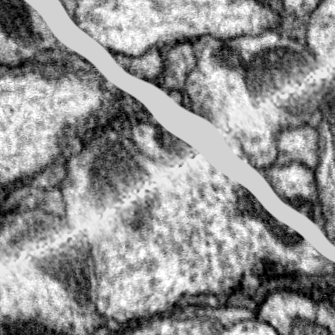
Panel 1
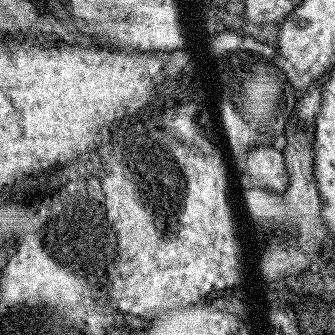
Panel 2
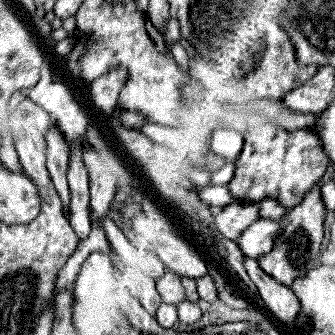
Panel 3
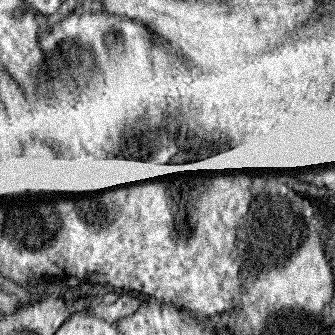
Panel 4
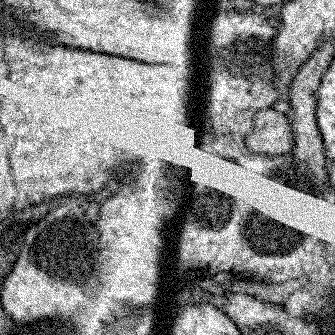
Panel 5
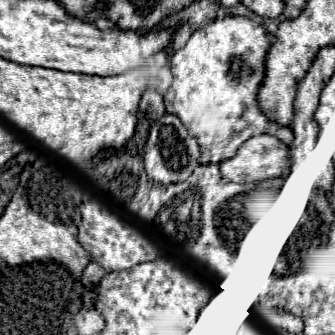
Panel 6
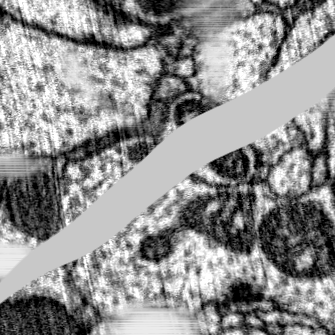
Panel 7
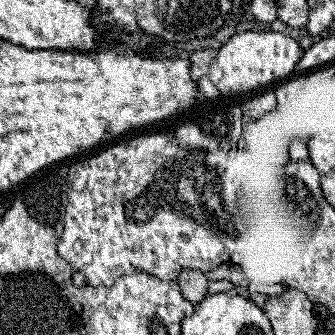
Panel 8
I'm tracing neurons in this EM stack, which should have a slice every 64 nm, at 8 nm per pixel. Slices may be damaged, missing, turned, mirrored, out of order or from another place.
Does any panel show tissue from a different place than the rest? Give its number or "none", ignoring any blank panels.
3

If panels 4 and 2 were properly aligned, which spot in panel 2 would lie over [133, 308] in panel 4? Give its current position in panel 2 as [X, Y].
[222, 307]

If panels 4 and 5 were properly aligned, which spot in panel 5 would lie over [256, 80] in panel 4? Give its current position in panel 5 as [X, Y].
[88, 83]

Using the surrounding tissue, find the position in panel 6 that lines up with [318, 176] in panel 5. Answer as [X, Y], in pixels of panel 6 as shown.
[326, 214]

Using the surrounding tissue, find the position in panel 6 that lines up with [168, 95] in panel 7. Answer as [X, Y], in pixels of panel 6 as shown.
[155, 117]

